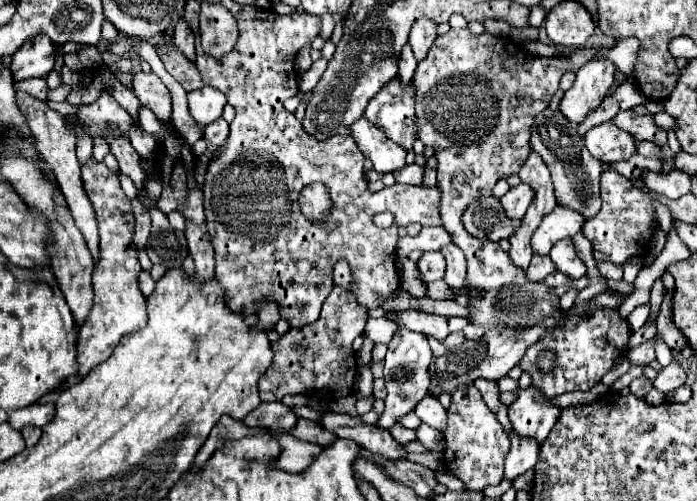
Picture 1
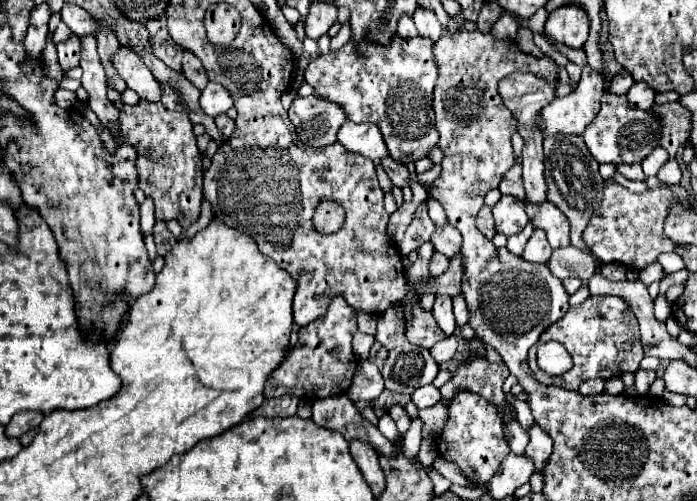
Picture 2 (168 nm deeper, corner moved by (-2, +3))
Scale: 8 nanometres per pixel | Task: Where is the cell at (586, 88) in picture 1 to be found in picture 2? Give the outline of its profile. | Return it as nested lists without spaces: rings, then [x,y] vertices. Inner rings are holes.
[[[583,66],[577,88],[565,98],[555,98],[541,110],[543,114],[541,130],[549,134],[555,132],[583,134],[585,126],[597,116],[603,94],[605,94],[603,74],[589,66]]]

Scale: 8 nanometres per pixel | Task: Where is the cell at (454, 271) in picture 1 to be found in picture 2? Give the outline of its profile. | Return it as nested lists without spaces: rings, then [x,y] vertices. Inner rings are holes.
[[[451,224],[435,228],[431,242],[433,242],[435,250],[445,254],[449,260],[453,260],[461,252],[461,234]]]

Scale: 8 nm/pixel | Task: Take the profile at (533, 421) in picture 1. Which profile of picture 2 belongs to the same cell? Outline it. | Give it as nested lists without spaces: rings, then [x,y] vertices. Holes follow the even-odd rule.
[[[535,422],[529,428],[529,438],[531,440],[529,440],[529,446],[527,446],[525,454],[535,462],[537,472],[541,472],[549,454],[551,454],[551,450],[553,450],[553,438]]]

